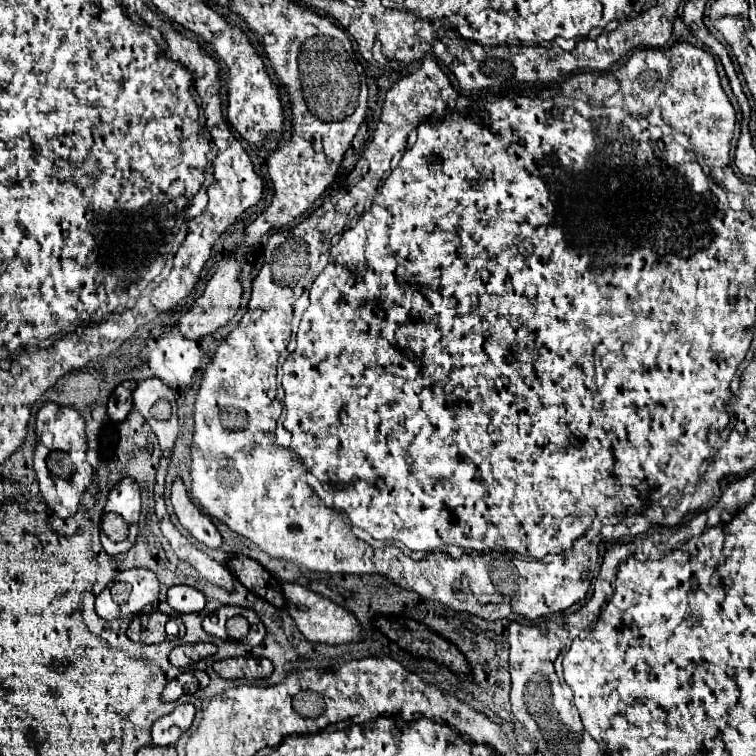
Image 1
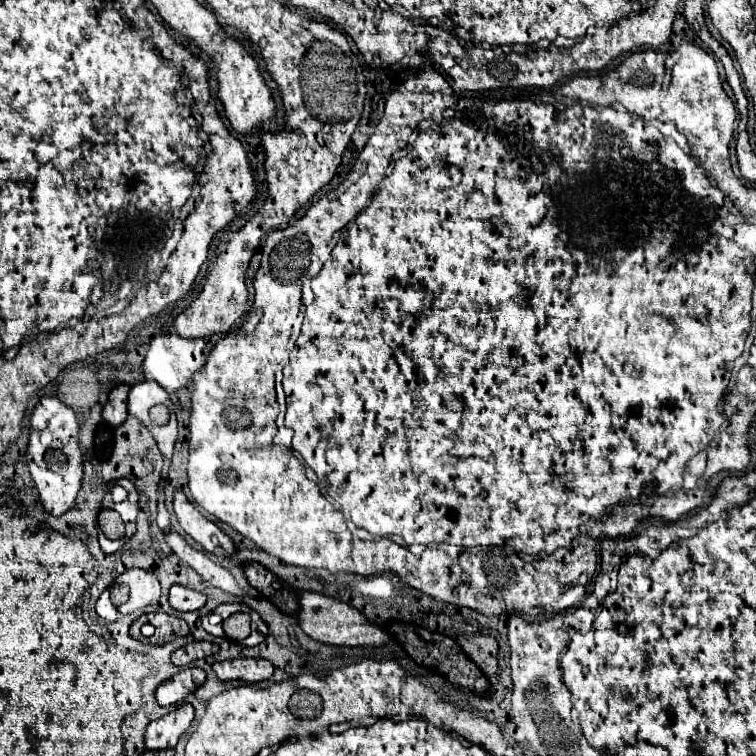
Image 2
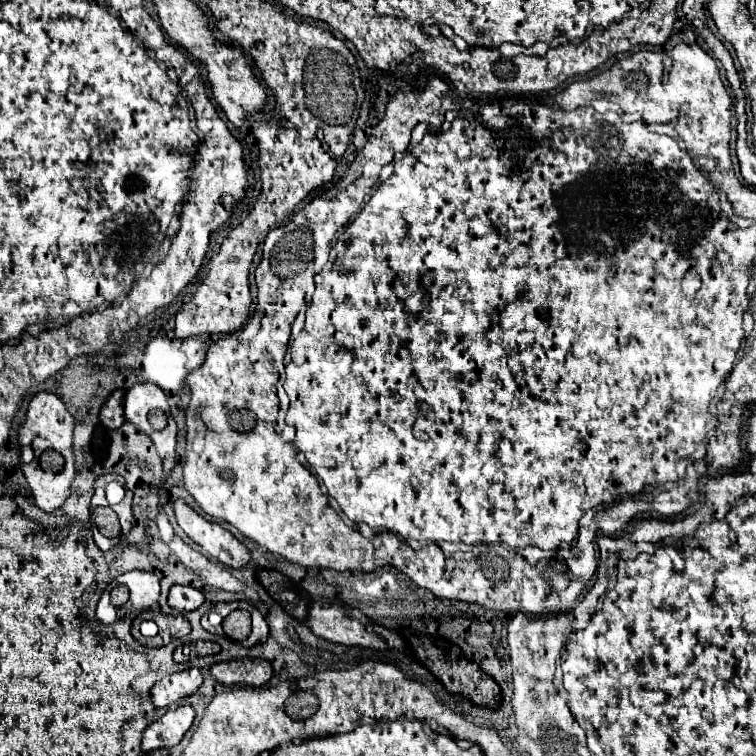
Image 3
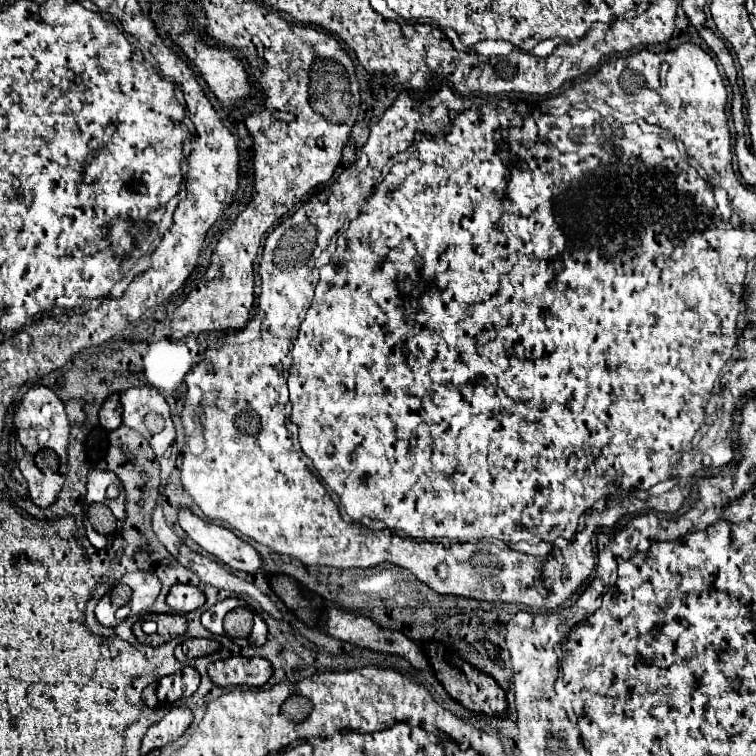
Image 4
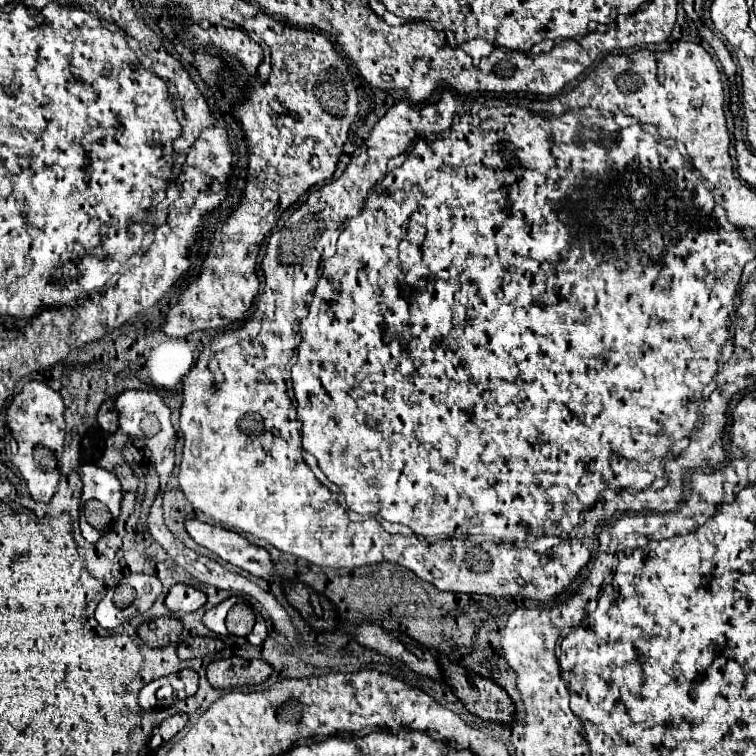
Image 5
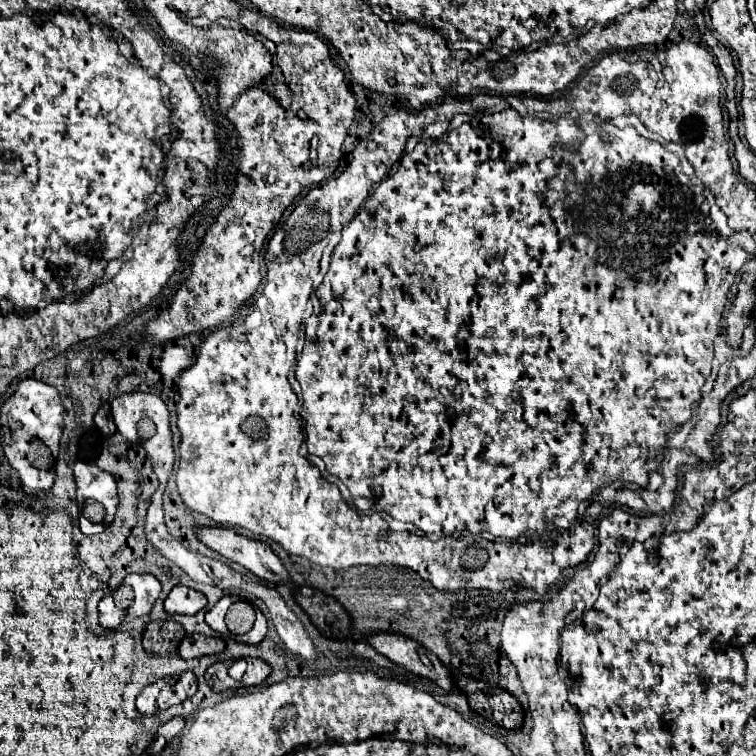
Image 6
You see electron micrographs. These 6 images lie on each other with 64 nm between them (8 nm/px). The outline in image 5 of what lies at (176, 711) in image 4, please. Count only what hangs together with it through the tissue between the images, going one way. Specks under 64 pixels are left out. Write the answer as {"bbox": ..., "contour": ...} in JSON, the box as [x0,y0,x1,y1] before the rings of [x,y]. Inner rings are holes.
{"bbox":[156,712,188,742],"contour":[[[180,712],[180,714],[174,714],[174,716],[166,718],[166,720],[156,728],[156,732],[162,736],[164,742],[168,742],[170,738],[174,738],[174,736],[186,726],[186,722],[188,722],[188,716]]]}

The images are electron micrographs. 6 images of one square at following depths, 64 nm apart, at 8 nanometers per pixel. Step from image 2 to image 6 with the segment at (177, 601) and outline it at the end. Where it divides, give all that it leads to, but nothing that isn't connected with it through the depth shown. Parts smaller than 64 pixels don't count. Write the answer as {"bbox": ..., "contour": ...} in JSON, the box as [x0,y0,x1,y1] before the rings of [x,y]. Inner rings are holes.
{"bbox":[164,586,206,614],"contour":[[[174,586],[164,600],[168,614],[196,614],[206,606],[206,596],[188,586]]]}

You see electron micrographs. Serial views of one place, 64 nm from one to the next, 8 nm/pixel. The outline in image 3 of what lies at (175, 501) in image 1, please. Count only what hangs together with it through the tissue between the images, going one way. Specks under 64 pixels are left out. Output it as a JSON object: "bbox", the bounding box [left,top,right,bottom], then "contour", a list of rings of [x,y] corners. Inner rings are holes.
{"bbox":[174,498,250,568],"contour":[[[178,498],[174,502],[174,512],[176,512],[176,520],[178,520],[180,528],[196,544],[200,544],[210,556],[214,556],[222,564],[232,566],[232,568],[240,568],[240,566],[246,566],[250,562],[250,554],[242,542],[238,542],[220,524],[202,518],[184,500]]]}

